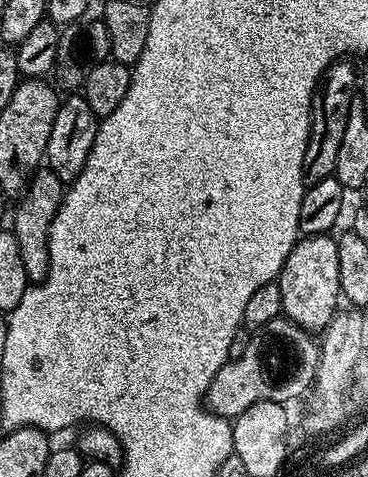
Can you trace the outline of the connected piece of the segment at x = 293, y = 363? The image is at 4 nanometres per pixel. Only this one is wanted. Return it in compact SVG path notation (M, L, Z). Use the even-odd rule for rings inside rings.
M286 317L271 321L252 336L243 357L229 360L215 373L207 392L208 410L232 421L259 401L288 404L312 388L320 352L318 340L299 324Z

